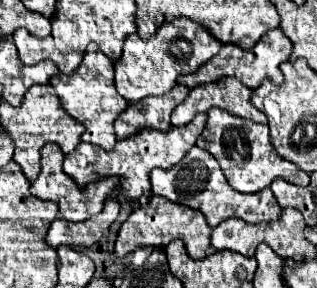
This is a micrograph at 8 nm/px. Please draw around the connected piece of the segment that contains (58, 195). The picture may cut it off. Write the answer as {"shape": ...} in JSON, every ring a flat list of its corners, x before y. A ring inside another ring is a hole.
{"shape":[[45,144,41,150,41,172,37,180,31,184,31,194,41,200,53,200,59,204,61,216,69,222,81,222,103,210,103,200,113,194,113,184,117,186,117,178,101,178,101,182,93,182,93,186,77,186,69,174,63,172,63,152,57,144]]}

